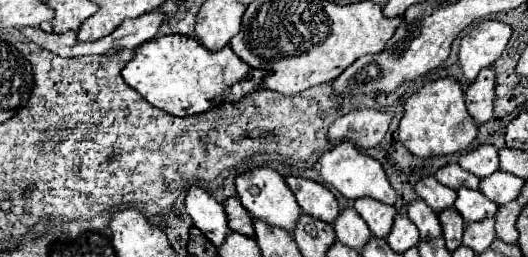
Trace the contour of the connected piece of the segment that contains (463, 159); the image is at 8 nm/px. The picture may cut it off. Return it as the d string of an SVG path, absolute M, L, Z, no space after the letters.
M480 145L464 155L460 155L460 167L474 173L476 177L488 177L498 171L498 149L492 145Z

